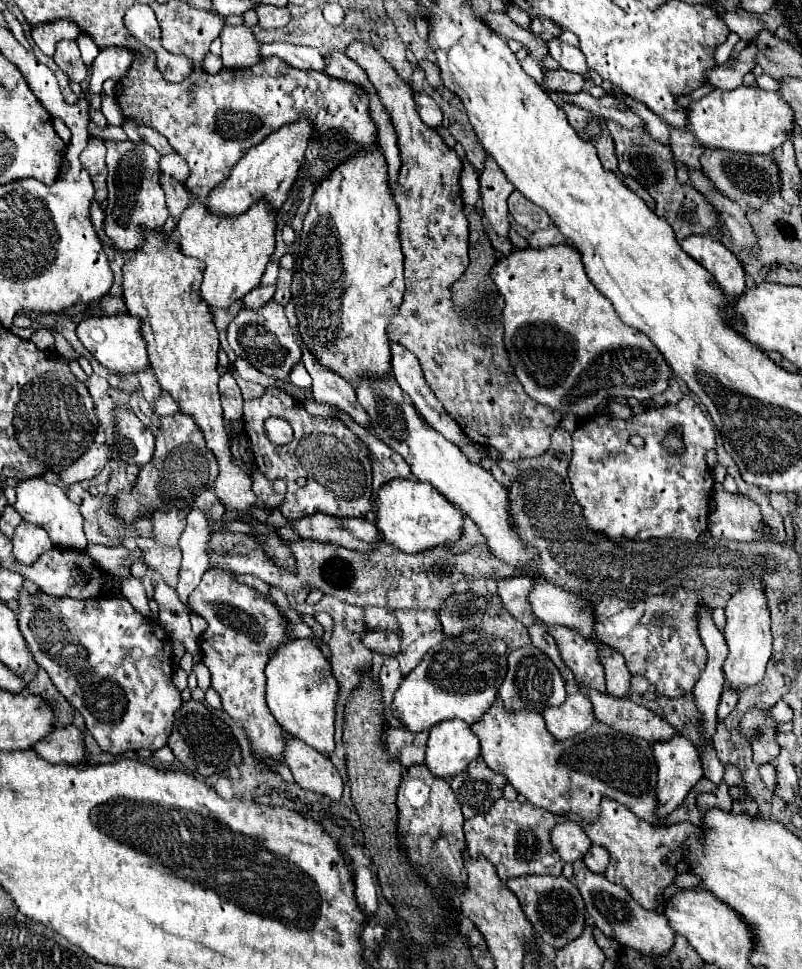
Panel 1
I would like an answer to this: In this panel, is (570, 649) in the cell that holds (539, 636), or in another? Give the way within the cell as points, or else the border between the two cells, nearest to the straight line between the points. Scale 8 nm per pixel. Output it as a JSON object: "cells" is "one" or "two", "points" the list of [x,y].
{"cells":"two","points":[[542,625],[554,635],[557,646],[560,648],[561,658],[565,666],[571,669],[576,683]]}

